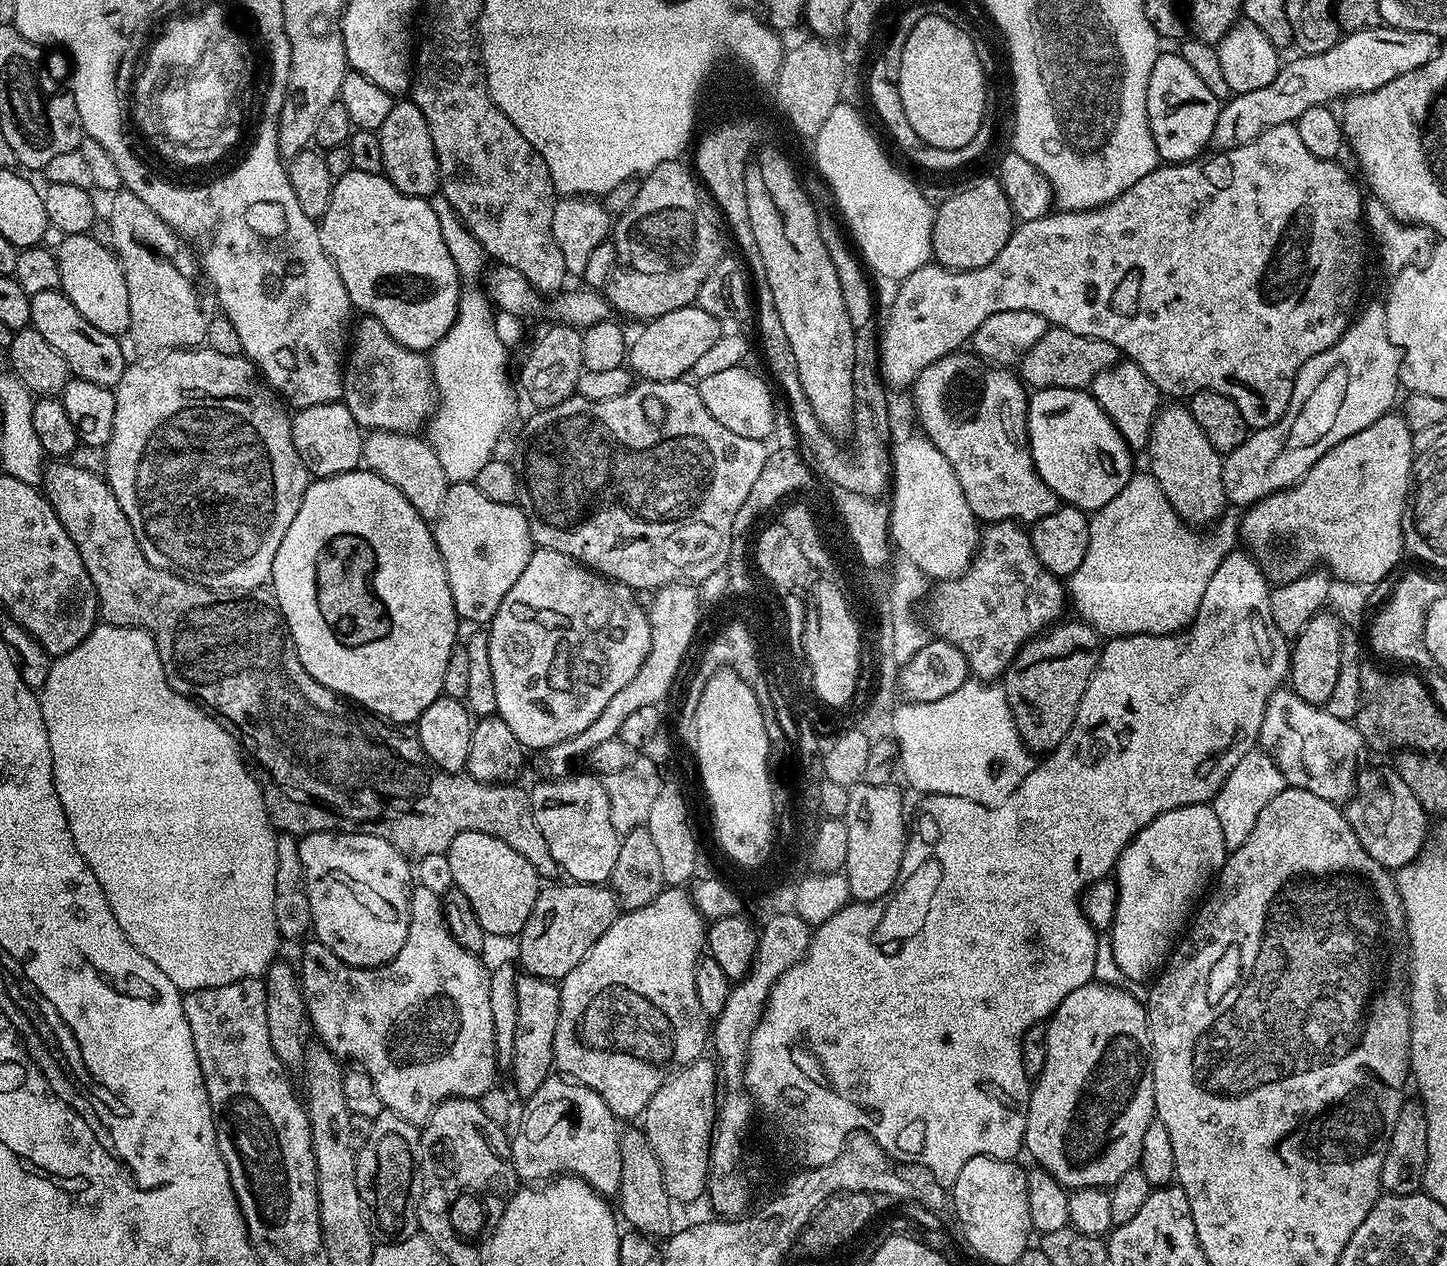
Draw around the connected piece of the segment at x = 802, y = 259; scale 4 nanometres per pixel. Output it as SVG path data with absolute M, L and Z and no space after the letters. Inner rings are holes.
M772 150L760 152L760 164L752 162L744 169L746 214L750 214L750 230L754 234L754 242L758 242L758 254L762 258L766 282L770 282L770 294L774 298L774 310L778 310L782 330L786 330L790 350L794 350L794 362L798 366L802 390L806 390L806 398L825 433L847 433L852 426L854 406L852 371L856 329L846 312L838 272L834 270L834 262L830 262L830 254L823 246L817 205L805 192L801 177L798 174L796 177L787 158L768 151Z

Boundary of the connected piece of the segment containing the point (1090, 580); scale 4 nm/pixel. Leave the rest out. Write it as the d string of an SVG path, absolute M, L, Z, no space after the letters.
M1137 471L1106 506L1091 513L1086 558L1082 558L1082 566L1066 580L1066 592L1071 607L1072 604L1076 607L1075 615L1101 638L1168 636L1172 632L1183 632L1196 619L1202 594L1206 594L1214 570L1218 570L1222 558L1237 547L1238 516L1232 512L1235 511L1225 511L1211 530L1197 530L1180 519L1152 475Z

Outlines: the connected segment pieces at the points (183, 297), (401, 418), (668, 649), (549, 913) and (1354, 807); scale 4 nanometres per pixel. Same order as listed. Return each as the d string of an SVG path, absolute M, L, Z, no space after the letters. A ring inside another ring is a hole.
M121 190L111 197L112 205L108 208L106 219L113 231L113 240L110 245L116 253L117 260L122 266L122 274L126 278L126 294L130 294L130 326L128 332L144 348L160 348L156 350L171 350L174 348L195 348L203 345L200 338L200 316L196 316L197 289L179 272L176 264L156 260L148 248L140 248L136 240L132 240L132 228L156 228L156 215L138 194Z
M364 316L355 321L342 371L342 402L350 410L350 414L354 414L361 429L381 428L391 432L416 434L427 425L436 411L438 397L429 357L390 338L382 322L378 322L373 316Z
M669 586L655 589L652 605L647 605L646 611L650 622L650 650L634 678L606 702L606 707L602 709L602 714L569 740L563 740L560 744L555 744L553 748L543 749L544 768L549 777L563 778L569 775L572 760L587 757L594 746L601 742L606 742L610 738L619 736L622 722L634 714L642 706L660 706L667 698L668 691L672 688L672 683L676 680L676 675L680 672L680 667L684 664L684 655L688 652L688 647L692 644L692 639L696 636L696 627L700 624L700 611L702 605L697 596L697 589L692 586Z
M563 882L541 887L538 898L534 902L534 910L520 931L519 967L529 976L546 978L553 982L563 980L582 958L610 930L610 926L622 911L622 905L607 883L577 884Z
M1361 771L1356 777L1356 791L1347 801L1346 815L1354 834L1358 834L1358 842L1362 842L1362 850L1389 870L1412 863L1430 840L1430 813L1414 798L1414 790L1402 782L1399 774L1392 776L1391 784L1380 772Z

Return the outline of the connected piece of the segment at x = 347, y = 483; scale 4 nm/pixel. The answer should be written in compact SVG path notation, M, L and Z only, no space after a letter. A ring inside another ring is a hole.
M357 470L337 476L321 476L309 483L302 498L302 506L298 506L298 514L294 514L294 522L290 522L290 530L286 530L282 546L278 546L278 554L274 554L270 588L273 588L271 591L274 593L276 605L280 607L280 615L284 617L289 637L296 647L302 666L306 666L313 678L322 682L322 686L334 690L337 696L347 698L361 709L397 726L412 726L419 721L426 706L430 706L430 702L442 695L442 677L446 674L446 662L450 662L452 649L458 644L458 617L454 598L450 594L446 566L442 562L442 554L436 545L436 537L429 521L424 520L418 510L410 506L410 502L406 502L402 490L390 486L390 482L386 482L386 478L382 478L377 472Z

